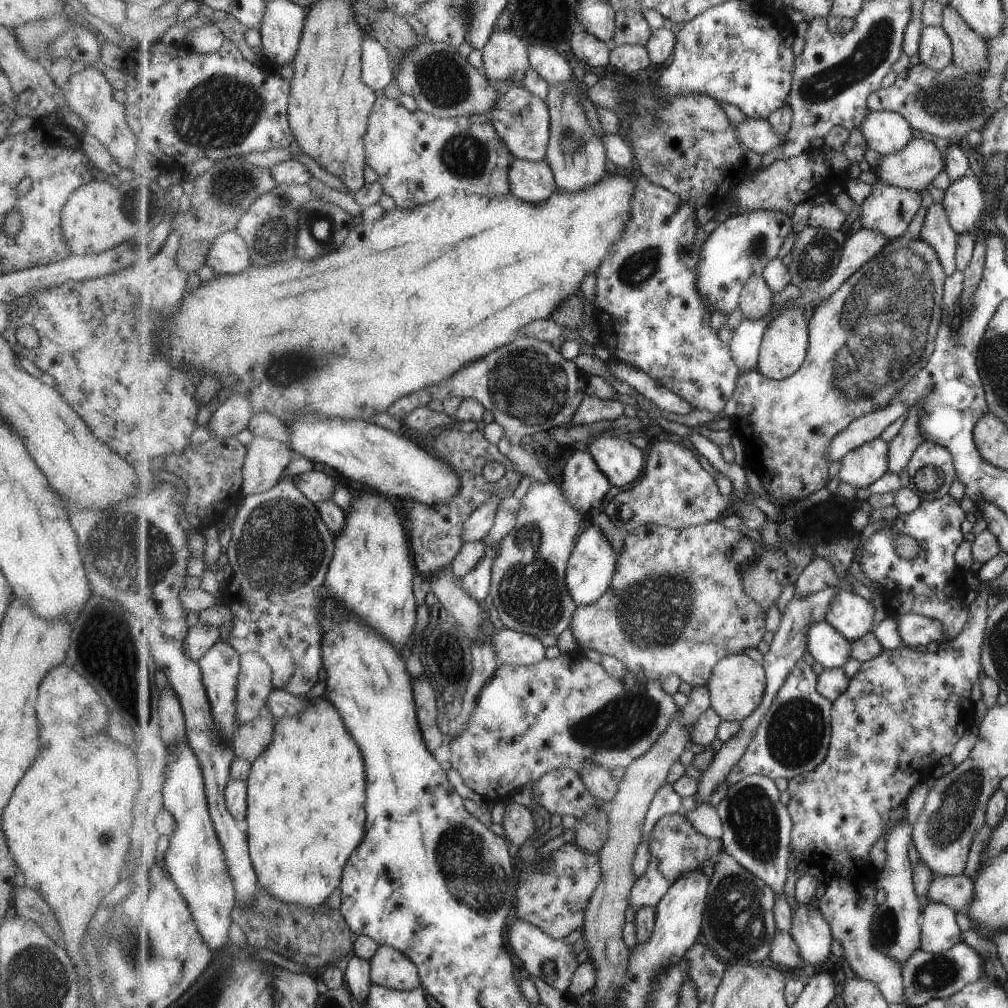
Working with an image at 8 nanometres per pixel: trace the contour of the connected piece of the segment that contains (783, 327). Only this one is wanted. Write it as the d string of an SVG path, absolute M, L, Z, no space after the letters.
M789 308L779 314L769 328L760 350L757 370L767 378L784 380L795 375L805 363L810 348L810 320L805 318L803 308Z

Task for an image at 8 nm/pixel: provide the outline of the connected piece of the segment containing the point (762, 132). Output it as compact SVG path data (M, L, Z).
M749 118L736 127L744 151L754 151L763 156L767 152L785 148L785 144L787 144L787 136L775 132L774 126L768 119Z

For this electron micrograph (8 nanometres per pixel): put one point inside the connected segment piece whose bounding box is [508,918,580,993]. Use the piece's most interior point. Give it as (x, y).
(551, 959)

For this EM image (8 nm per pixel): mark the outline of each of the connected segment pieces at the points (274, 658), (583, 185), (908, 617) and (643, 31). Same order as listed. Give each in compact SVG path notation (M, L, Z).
M285 472L285 476L281 477L278 484L273 488L265 490L260 494L249 494L245 497L238 507L238 513L231 522L233 535L231 543L224 551L229 559L229 564L233 569L231 584L227 588L227 602L231 602L231 611L234 614L234 623L232 631L230 632L230 644L243 655L245 652L257 652L259 656L263 656L271 667L273 668L273 685L274 688L285 690L290 694L302 696L307 694L313 686L319 683L319 670L324 668L323 659L323 640L327 638L327 632L323 630L323 622L321 622L321 610L323 610L323 596L326 593L326 577L329 573L331 562L334 560L336 545L335 536L330 532L327 524L324 522L319 508L313 503L305 493L299 489L297 475L289 476Z
M574 79L565 84L563 82L553 84L550 88L549 98L546 100L550 106L552 118L546 162L554 170L558 190L571 192L571 194L583 192L583 190L593 188L595 184L603 182L605 176L608 175L607 160L610 160L602 138L599 138L591 128L577 88L579 86Z
M898 614L899 634L903 642L909 646L917 646L943 642L943 626L939 620L933 620L917 614Z
M621 10L616 14L616 24L614 45L647 46L655 32L644 14L635 10Z

